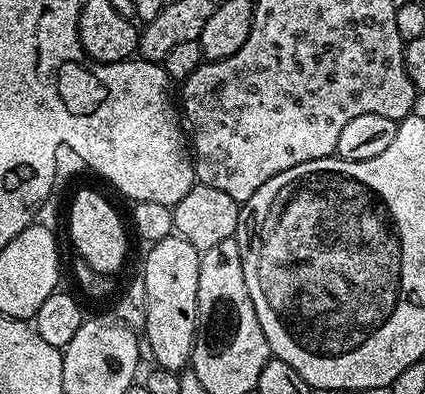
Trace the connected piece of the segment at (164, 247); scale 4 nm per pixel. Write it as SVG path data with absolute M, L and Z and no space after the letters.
M176 236L154 242L146 250L149 251L145 254L143 271L147 284L143 333L149 341L149 350L154 360L165 370L181 372L190 365L193 357L201 254L191 244L187 244L187 240Z

